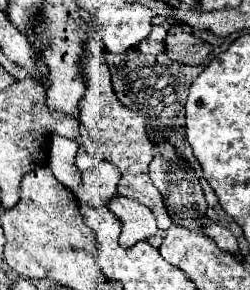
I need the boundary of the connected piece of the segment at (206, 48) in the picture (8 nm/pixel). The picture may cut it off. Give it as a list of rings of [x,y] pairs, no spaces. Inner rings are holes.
[[[172,26],[168,30],[164,44],[166,44],[166,56],[170,60],[188,66],[200,66],[206,60],[206,56],[212,52],[210,44],[196,38],[192,32],[184,30],[182,26]]]

